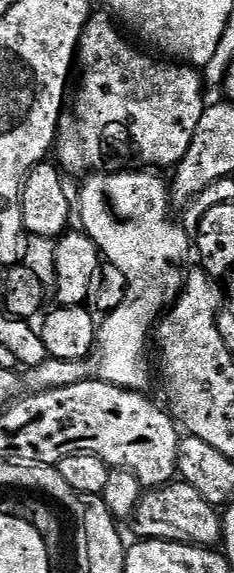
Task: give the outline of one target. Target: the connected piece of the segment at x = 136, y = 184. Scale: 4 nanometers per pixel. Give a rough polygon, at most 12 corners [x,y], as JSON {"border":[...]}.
{"border":[[147,168],[92,173],[82,231],[125,276],[95,362],[32,366],[24,391],[148,389],[147,333],[183,289],[188,231]]}

